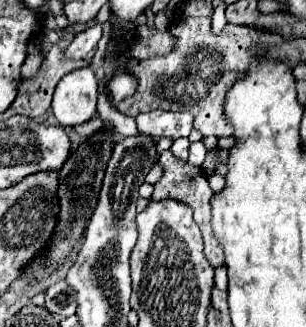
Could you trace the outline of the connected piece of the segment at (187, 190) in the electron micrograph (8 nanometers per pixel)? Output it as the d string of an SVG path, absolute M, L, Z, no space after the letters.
M163 151L161 157L159 157L159 163L165 167L165 175L159 179L159 183L155 183L155 191L153 191L151 199L139 199L137 201L137 213L141 213L147 207L149 201L175 199L175 201L181 201L181 203L189 205L193 209L193 219L199 225L199 229L203 233L203 239L205 239L205 255L207 255L207 259L209 259L209 263L213 267L219 267L225 261L225 257L223 257L221 245L217 243L217 239L213 237L213 231L211 231L211 197L213 197L213 191L211 191L211 187L207 183L207 177L205 177L203 169L189 165L187 161L175 159L171 151Z

